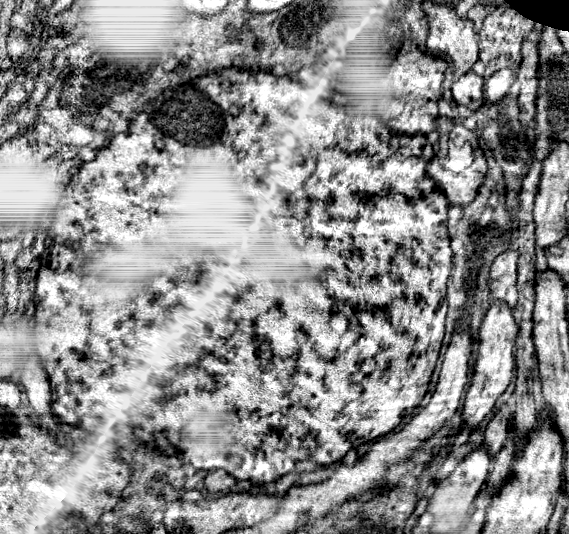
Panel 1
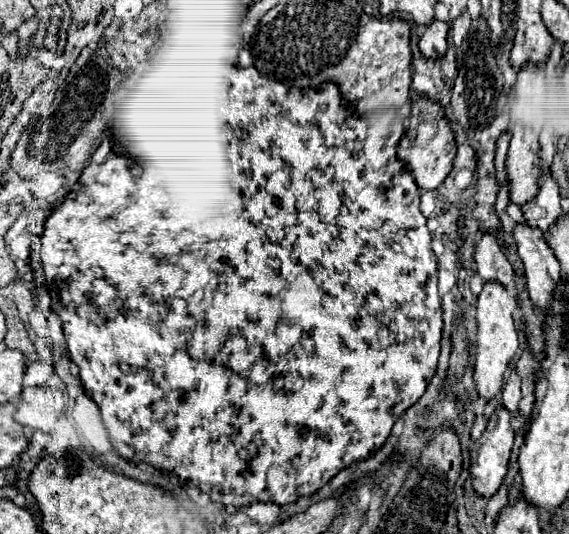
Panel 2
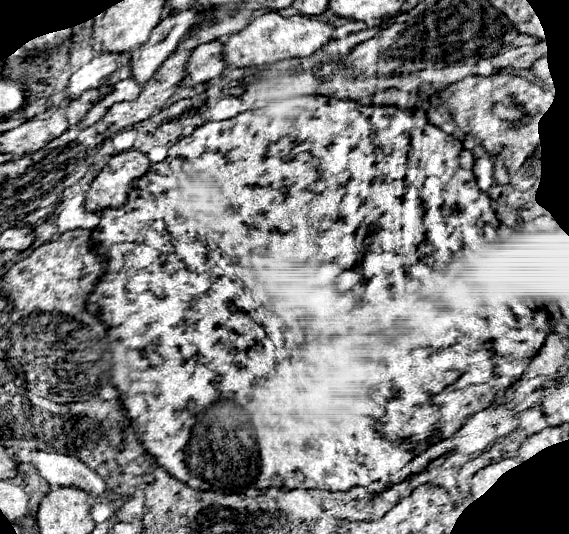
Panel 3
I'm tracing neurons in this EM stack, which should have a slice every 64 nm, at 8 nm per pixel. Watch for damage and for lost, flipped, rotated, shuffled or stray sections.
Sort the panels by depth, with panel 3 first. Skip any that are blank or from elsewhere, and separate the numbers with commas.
3, 2, 1

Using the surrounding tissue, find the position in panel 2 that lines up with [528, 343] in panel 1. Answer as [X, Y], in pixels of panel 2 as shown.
[530, 304]

